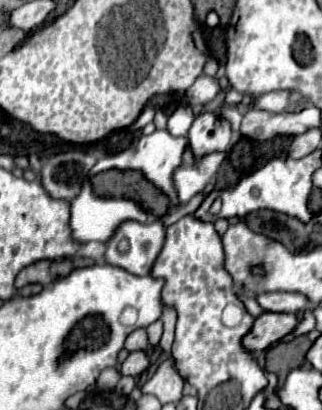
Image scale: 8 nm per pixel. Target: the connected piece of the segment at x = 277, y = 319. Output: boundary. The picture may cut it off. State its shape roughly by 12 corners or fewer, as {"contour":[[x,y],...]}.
{"contour":[[261,313],[241,341],[265,351],[297,325],[289,313]]}

